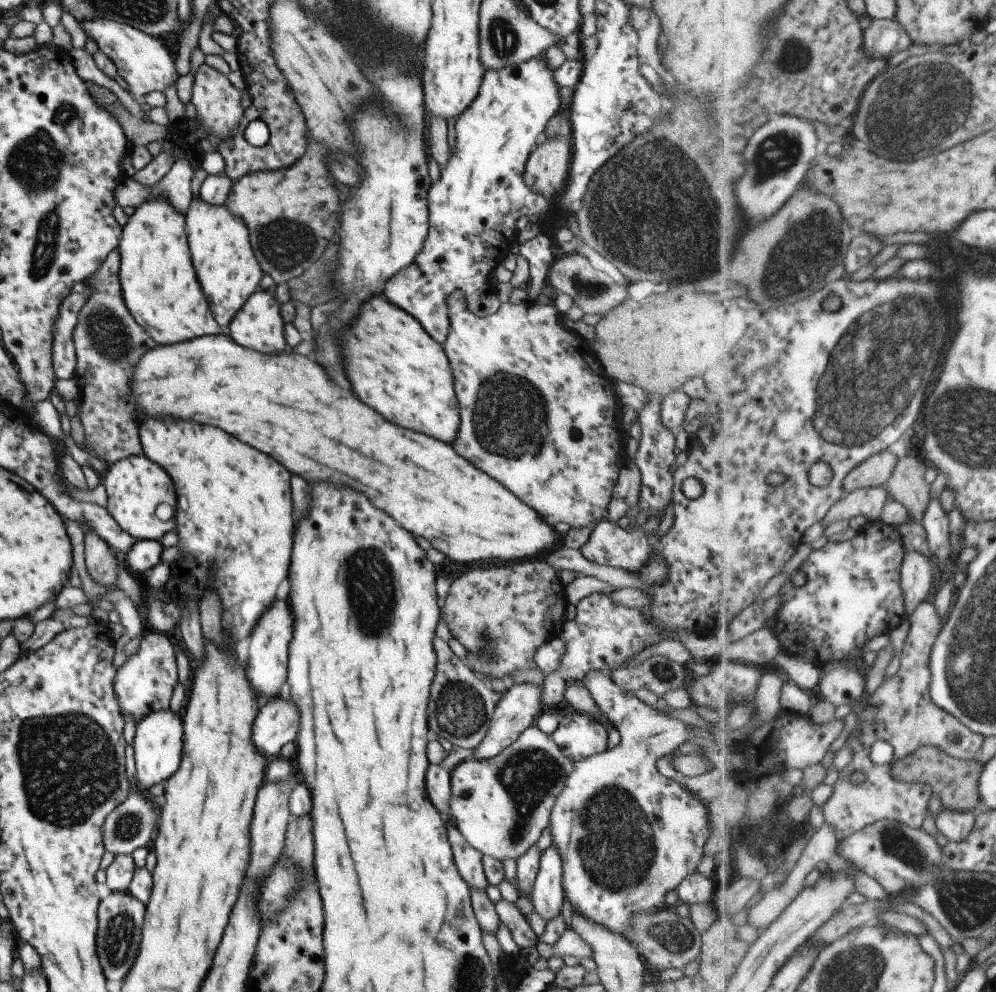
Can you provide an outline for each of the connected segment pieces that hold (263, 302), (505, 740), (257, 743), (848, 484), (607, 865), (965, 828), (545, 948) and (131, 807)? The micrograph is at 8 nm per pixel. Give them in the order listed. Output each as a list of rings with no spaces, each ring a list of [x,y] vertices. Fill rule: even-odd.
[[[259,287],[255,290],[247,300],[243,302],[243,306],[237,310],[235,316],[231,319],[228,326],[225,328],[225,332],[229,332],[229,338],[239,344],[239,346],[245,346],[245,348],[251,348],[255,352],[261,352],[261,354],[275,354],[275,352],[281,352],[285,348],[285,340],[283,340],[283,322],[279,318],[279,312],[281,312],[281,302],[277,301],[273,288],[263,290]]]
[[[507,684],[506,691],[495,704],[491,713],[487,732],[481,744],[472,750],[470,758],[473,760],[487,760],[497,752],[507,748],[543,711],[541,704],[541,688],[533,684]]]
[[[271,700],[261,706],[251,724],[251,742],[263,756],[277,756],[279,748],[297,736],[297,712],[291,702]]]
[[[893,452],[874,454],[845,477],[844,488],[850,493],[861,488],[886,486],[898,462]]]
[[[589,670],[582,682],[602,716],[619,732],[619,742],[615,748],[574,761],[573,770],[551,807],[550,846],[559,852],[562,888],[572,910],[623,937],[629,932],[633,914],[638,920],[644,913],[664,907],[665,894],[691,872],[705,866],[702,848],[709,836],[709,821],[706,805],[675,781],[661,776],[655,766],[657,758],[674,754],[692,736],[689,725],[645,705],[633,693],[615,686],[601,670]]]
[[[943,806],[935,818],[937,832],[943,834],[949,841],[965,840],[969,832],[973,832],[977,817],[972,812],[959,812]]]
[[[571,928],[563,930],[557,941],[552,944],[536,942],[534,945],[538,956],[549,960],[551,956],[574,956],[577,959],[587,957],[591,958],[589,946],[581,940],[581,937]]]
[[[126,744],[124,748],[124,764],[125,774],[127,774],[127,780],[129,780],[129,792],[127,793],[127,798],[107,814],[101,826],[101,842],[103,843],[103,848],[105,852],[110,852],[112,855],[131,855],[131,852],[135,848],[145,847],[150,842],[149,838],[151,838],[153,828],[158,825],[158,808],[153,806],[154,799],[140,793],[134,788],[133,782],[131,782],[131,776],[135,772],[133,755],[132,744]]]

